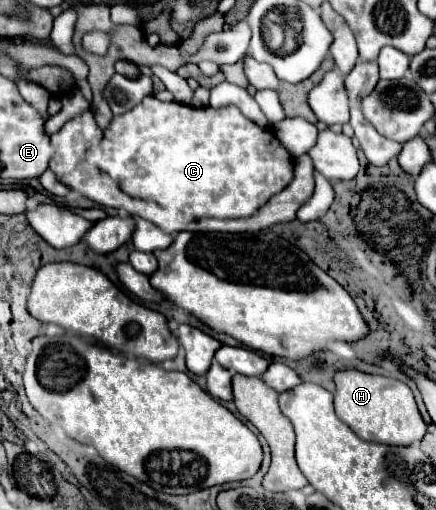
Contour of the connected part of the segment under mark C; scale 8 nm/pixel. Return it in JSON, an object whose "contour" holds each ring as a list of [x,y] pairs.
{"contour":[[[145,96],[135,108],[113,116],[111,126],[103,130],[103,138],[87,150],[87,160],[115,178],[129,196],[155,202],[161,208],[177,208],[197,218],[253,216],[275,192],[281,192],[293,180],[291,154],[279,144],[275,134],[265,134],[265,130],[245,118],[237,106],[195,108],[161,102],[155,96]]]}

